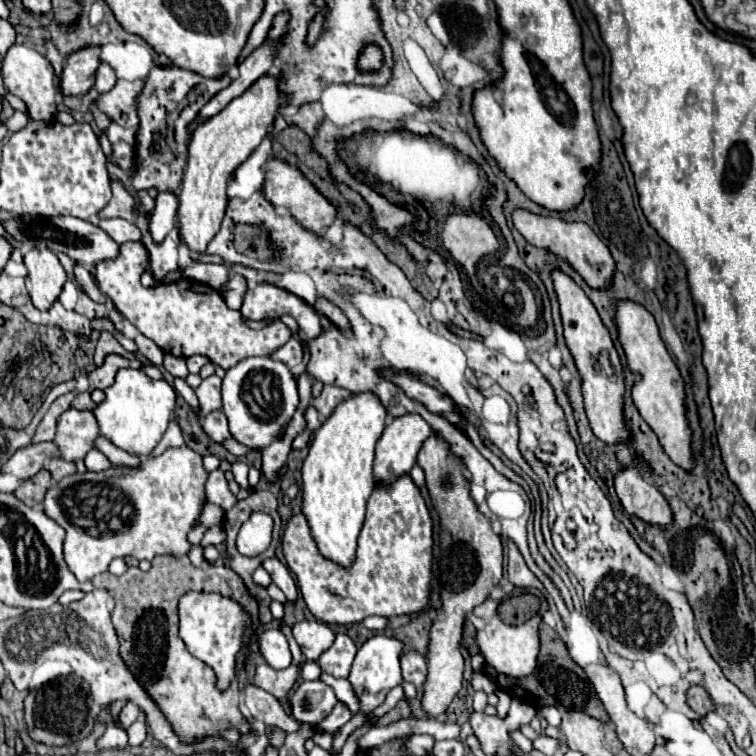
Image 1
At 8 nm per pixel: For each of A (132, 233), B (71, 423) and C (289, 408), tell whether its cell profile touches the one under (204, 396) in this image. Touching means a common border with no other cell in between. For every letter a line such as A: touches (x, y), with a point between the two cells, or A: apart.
A: apart
B: apart
C: touches (221, 394)

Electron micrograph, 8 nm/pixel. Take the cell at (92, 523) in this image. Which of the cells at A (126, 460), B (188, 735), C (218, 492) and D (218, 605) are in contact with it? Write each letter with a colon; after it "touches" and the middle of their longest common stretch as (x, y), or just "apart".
A: touches (129, 467)
B: touches (169, 554)
C: touches (204, 486)
D: apart

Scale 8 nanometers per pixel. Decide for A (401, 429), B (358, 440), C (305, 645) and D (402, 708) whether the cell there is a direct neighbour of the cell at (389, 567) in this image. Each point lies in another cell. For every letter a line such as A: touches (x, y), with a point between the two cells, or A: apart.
A: touches (393, 480)
B: touches (356, 541)
C: touches (321, 621)
D: apart

